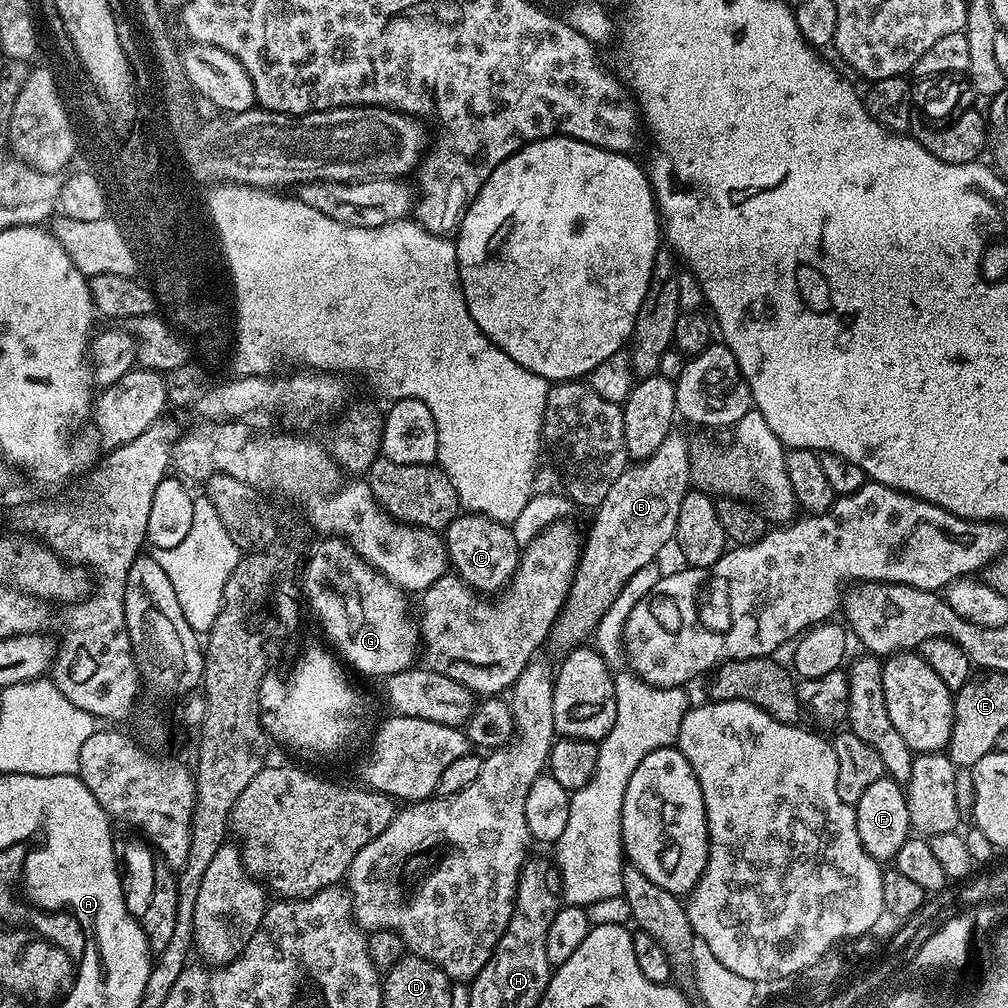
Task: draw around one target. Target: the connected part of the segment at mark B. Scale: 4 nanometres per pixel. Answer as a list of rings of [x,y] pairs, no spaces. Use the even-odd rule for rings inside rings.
[[[673,430],[650,458],[625,468],[595,509],[596,518],[582,548],[583,559],[592,563],[589,574],[603,577],[606,572],[607,578],[629,580],[638,570],[649,567],[655,561],[652,559],[667,544],[673,543],[678,510],[682,498],[690,490],[691,478],[690,443],[680,430]],[[604,568],[608,570],[604,572]]]

